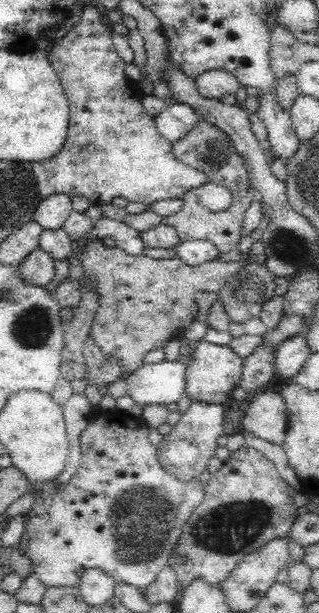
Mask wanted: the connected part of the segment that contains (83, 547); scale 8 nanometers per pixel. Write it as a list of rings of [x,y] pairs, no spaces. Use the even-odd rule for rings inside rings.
[[[120,410],[112,412],[100,412],[96,420],[89,420],[82,432],[79,432],[79,449],[81,452],[81,464],[78,471],[73,475],[73,478],[63,488],[54,488],[41,490],[40,494],[34,498],[34,504],[28,511],[26,529],[30,536],[30,545],[26,553],[30,557],[30,565],[36,576],[46,584],[52,587],[73,587],[79,584],[80,578],[86,570],[92,567],[98,567],[110,576],[116,579],[118,583],[128,583],[136,586],[139,589],[146,589],[149,584],[152,584],[159,572],[165,566],[168,566],[168,560],[172,556],[175,547],[178,545],[181,538],[183,527],[187,524],[188,518],[203,504],[205,500],[204,481],[197,479],[184,482],[170,475],[161,466],[158,460],[158,449],[148,437],[150,428],[147,427],[141,417],[134,417],[130,414],[125,414]]]

